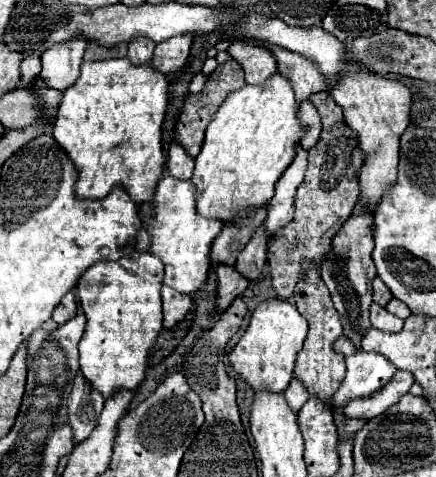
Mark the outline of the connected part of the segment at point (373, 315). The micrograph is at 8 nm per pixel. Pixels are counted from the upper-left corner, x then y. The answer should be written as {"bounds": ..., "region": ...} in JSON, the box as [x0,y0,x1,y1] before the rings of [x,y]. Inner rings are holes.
{"bounds":[370,303,404,333],"region":[[[376,303],[370,307],[370,323],[372,323],[374,327],[382,329],[382,331],[388,331],[388,333],[396,333],[396,331],[400,331],[402,325],[404,325],[404,321],[402,321],[400,317],[390,315],[384,307],[380,307],[380,305],[376,305]]]}

